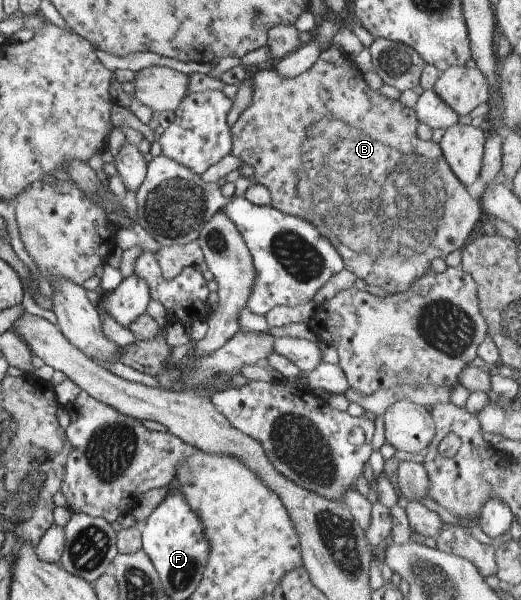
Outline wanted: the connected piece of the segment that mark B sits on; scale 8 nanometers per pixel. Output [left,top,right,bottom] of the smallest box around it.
[230,43,481,294]

